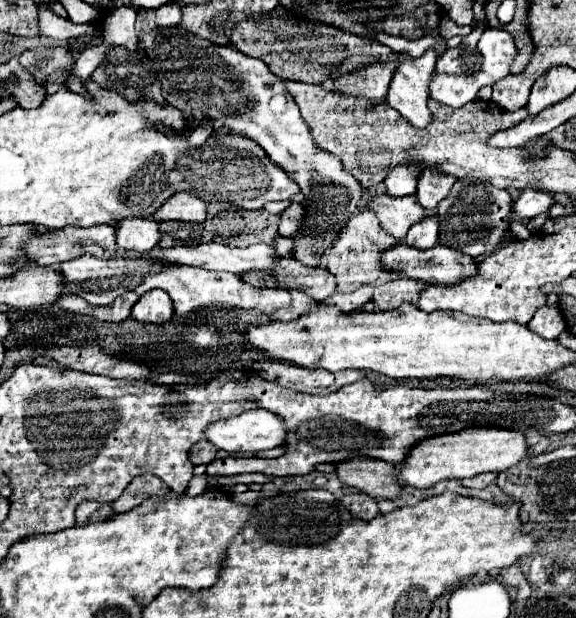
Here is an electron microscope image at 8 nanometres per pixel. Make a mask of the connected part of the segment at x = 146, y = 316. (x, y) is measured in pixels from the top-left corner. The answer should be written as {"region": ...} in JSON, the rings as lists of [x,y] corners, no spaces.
{"region":[[[151,289],[139,297],[131,317],[141,323],[165,323],[173,317],[171,297],[163,289]]]}

